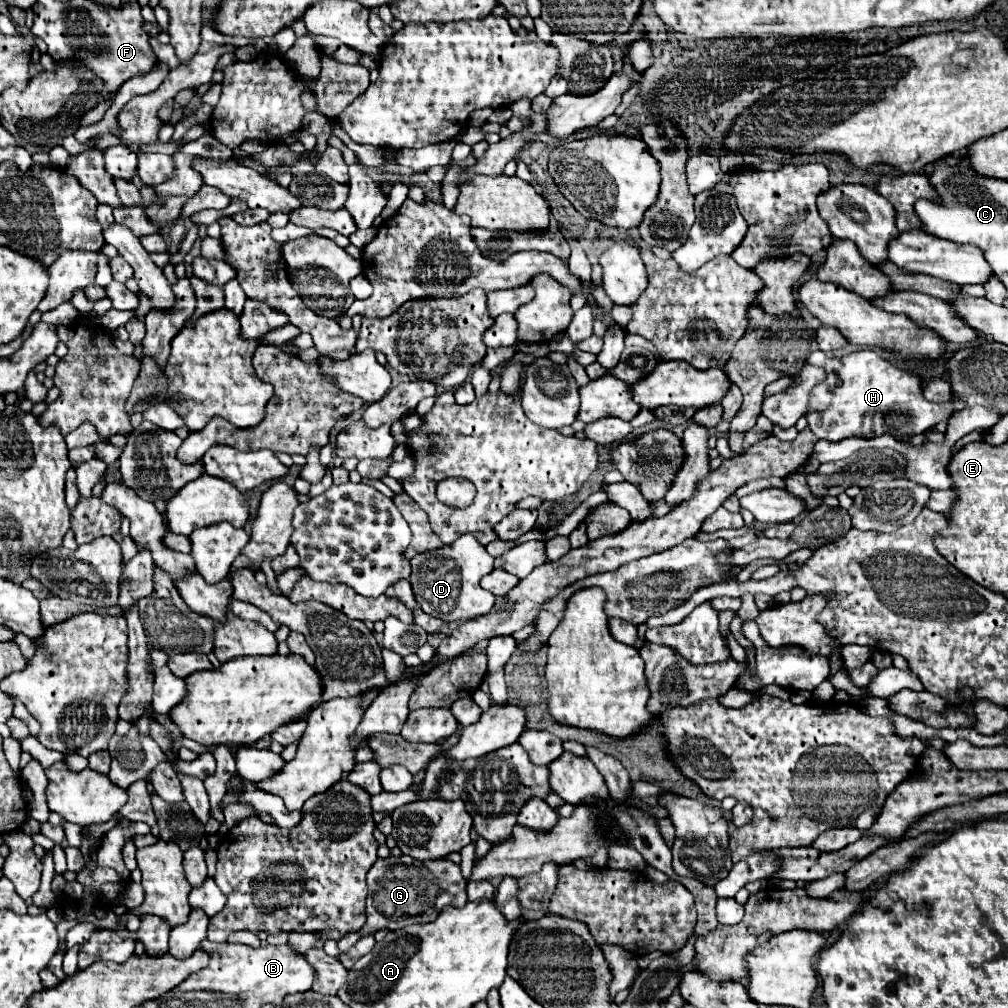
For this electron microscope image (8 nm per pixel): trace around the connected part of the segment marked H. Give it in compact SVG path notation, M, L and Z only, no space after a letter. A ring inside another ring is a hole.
M816 350L810 354L808 364L826 370L826 378L816 384L808 400L808 428L820 440L838 442L842 438L876 438L892 434L902 440L904 436L916 436L930 426L948 420L952 416L950 404L940 406L924 400L920 378L904 364L888 362L874 350L858 350L840 358L830 358Z

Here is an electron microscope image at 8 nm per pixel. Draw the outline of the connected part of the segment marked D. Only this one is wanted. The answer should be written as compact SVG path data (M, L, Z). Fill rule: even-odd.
M464 534L454 544L444 546L442 550L432 550L420 554L418 558L412 558L410 584L418 606L426 614L444 622L472 620L488 614L494 608L496 596L480 586L480 578L490 574L492 570L494 570L494 558L472 534Z

